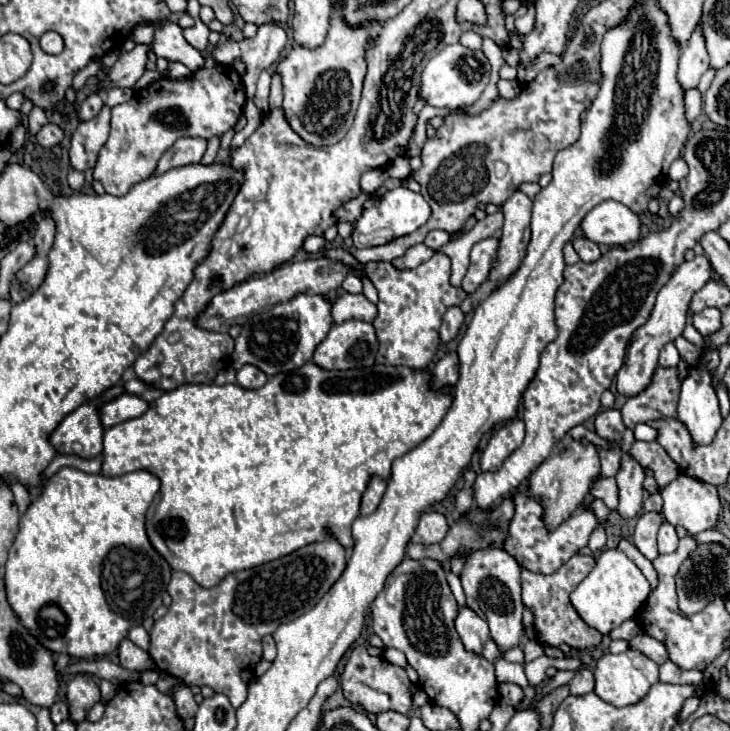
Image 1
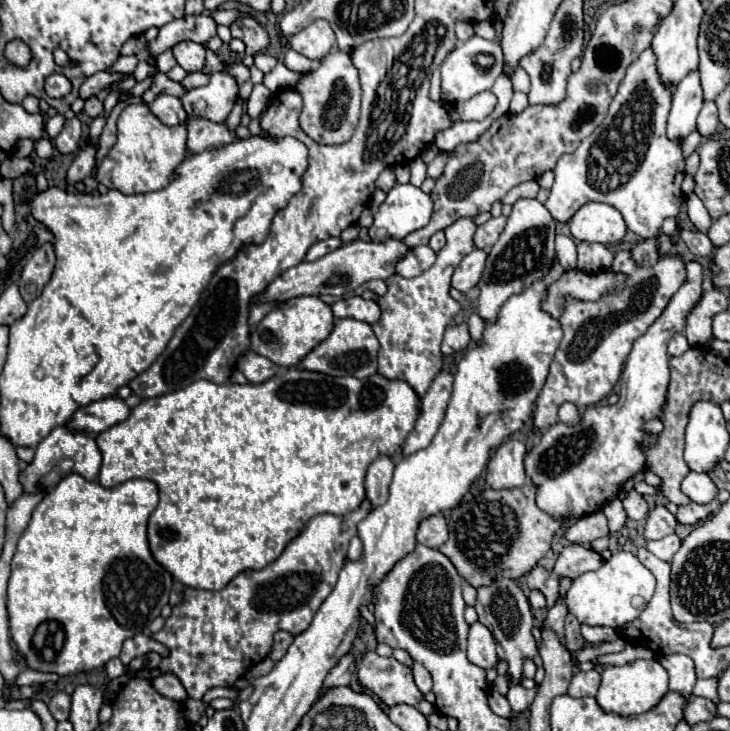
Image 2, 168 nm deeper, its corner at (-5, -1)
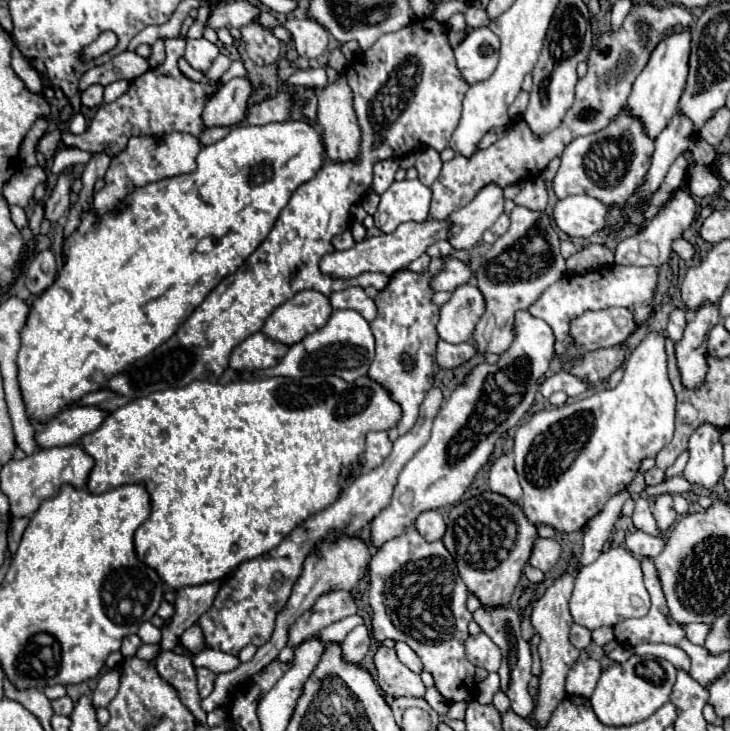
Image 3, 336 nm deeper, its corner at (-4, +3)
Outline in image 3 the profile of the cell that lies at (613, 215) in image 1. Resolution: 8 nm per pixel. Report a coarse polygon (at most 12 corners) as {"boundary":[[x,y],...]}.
{"boundary":[[570,195],[556,203],[554,221],[568,237],[608,227],[610,207]]}

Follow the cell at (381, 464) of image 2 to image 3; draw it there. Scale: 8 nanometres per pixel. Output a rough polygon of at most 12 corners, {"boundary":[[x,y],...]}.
{"boundary":[[384,431],[368,433],[364,467],[376,469],[392,451]]}

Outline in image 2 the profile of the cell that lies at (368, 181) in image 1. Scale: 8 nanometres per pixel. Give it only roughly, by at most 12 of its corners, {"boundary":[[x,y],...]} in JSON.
{"boundary":[[387,167],[377,177],[377,187],[389,191],[395,185],[395,173]]}

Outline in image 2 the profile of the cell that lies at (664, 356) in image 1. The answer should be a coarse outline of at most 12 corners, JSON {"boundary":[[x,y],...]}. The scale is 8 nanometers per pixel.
{"boundary":[[675,333],[669,341],[669,353],[681,355],[689,349],[685,335]]}

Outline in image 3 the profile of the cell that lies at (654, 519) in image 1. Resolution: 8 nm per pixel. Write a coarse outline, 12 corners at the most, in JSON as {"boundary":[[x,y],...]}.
{"boundary":[[658,495],[652,515],[662,533],[676,521],[672,495]]}

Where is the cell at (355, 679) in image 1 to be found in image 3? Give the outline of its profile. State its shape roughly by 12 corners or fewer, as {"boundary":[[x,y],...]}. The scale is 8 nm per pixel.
{"boundary":[[394,649],[374,653],[378,685],[390,697],[424,697],[420,675]]}

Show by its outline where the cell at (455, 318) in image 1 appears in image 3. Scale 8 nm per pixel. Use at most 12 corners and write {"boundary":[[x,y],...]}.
{"boundary":[[438,341],[438,365],[466,363],[476,353],[472,343]]}

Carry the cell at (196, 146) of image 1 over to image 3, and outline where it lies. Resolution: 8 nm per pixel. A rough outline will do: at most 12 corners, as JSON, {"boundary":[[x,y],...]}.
{"boundary":[[236,77],[202,111],[206,129],[244,121],[252,85]]}

